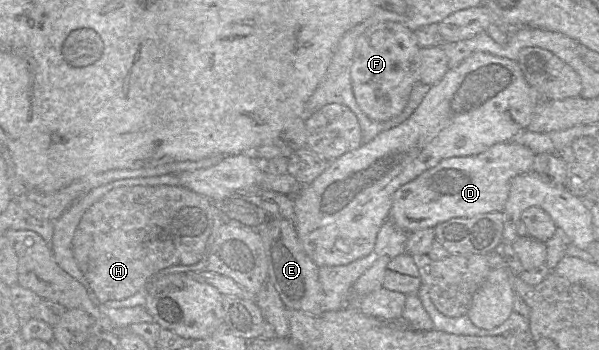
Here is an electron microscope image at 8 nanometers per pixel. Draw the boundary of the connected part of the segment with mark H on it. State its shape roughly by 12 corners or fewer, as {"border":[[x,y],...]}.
{"border":[[184,186],[109,191],[73,255],[100,303],[206,259],[215,207]]}

